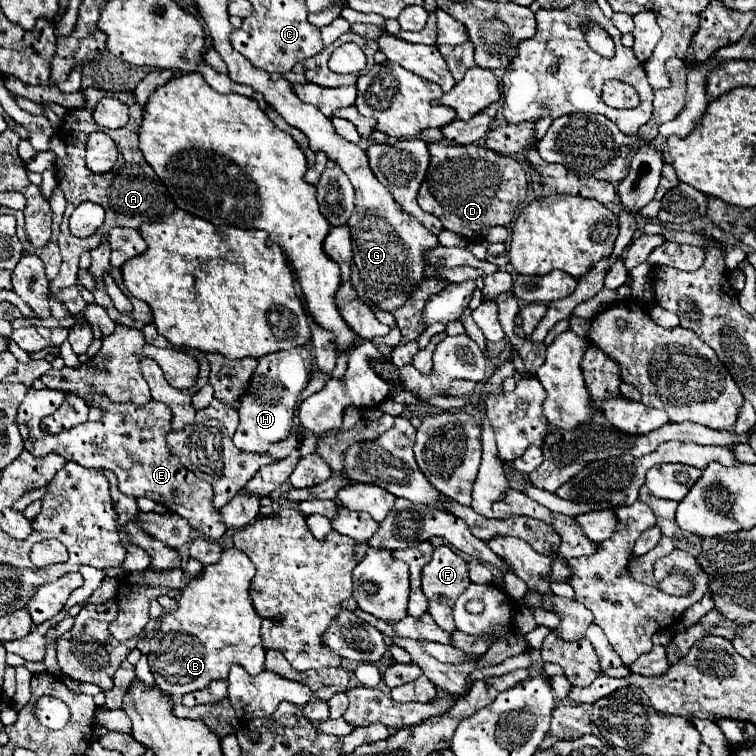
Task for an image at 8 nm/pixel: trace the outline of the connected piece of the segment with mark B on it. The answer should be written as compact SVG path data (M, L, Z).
M226 548L218 560L218 564L212 564L210 568L204 568L204 572L194 578L186 588L182 588L178 596L178 610L164 614L160 622L160 630L154 632L150 638L150 670L156 678L156 686L170 694L170 696L184 696L188 692L198 692L208 688L214 680L226 680L230 666L236 662L250 674L264 672L264 646L260 640L260 616L252 606L248 586L254 578L254 564L250 558L238 550L238 548Z

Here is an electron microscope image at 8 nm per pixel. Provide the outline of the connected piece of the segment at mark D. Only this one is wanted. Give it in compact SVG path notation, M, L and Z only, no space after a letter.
M432 142L428 148L432 160L426 180L420 186L418 204L442 220L446 230L478 242L486 238L492 226L508 226L514 220L514 214L528 192L526 172L520 162L510 156L498 156L482 144L454 146L446 142Z

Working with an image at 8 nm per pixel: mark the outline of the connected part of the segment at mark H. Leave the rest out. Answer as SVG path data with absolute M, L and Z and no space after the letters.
M304 346L258 358L258 368L252 374L248 390L240 396L240 424L234 436L234 442L240 450L264 454L270 444L290 436L296 402L310 380L310 372L312 356L304 350Z

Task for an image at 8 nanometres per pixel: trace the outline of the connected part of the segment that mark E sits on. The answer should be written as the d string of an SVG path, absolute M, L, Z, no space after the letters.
M30 388L24 402L18 406L18 428L24 438L26 450L34 456L46 456L50 452L58 452L66 460L74 460L82 466L90 468L106 468L118 476L118 486L124 494L134 498L150 498L156 504L162 504L170 512L186 518L190 526L210 540L220 540L226 532L222 524L220 512L212 508L210 500L214 496L210 484L198 480L194 472L186 470L178 458L174 458L166 448L166 434L170 428L170 410L156 400L148 404L118 404L108 400L106 396L94 396L90 400L92 406L100 406L104 416L100 422L84 422L82 426L74 428L74 432L60 432L60 434L44 434L41 429L43 417L54 413L64 398L64 392L58 390L34 390Z

